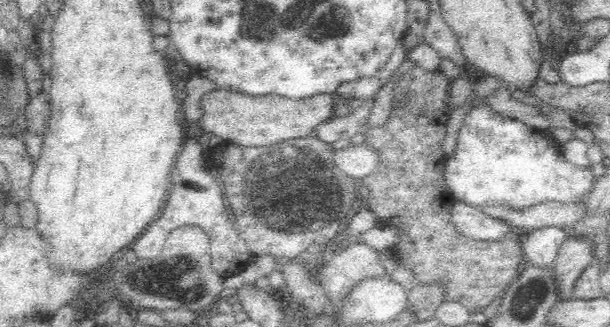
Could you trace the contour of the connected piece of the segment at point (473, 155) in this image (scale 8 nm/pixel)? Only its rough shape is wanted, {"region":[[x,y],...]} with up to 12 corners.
{"region":[[486,105],[461,126],[445,186],[467,205],[573,201],[590,169]]}

